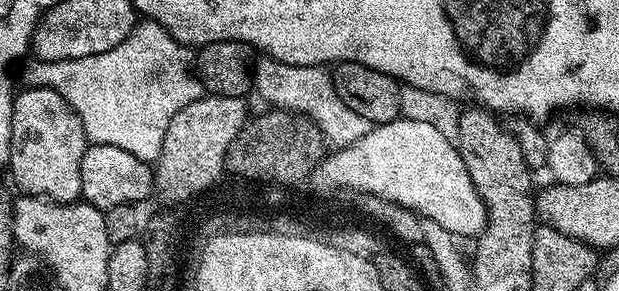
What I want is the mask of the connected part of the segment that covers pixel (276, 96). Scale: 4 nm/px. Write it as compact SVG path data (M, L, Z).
M261 57L253 65L253 91L266 99L268 106L283 111L294 111L306 115L325 135L330 144L337 147L347 147L359 141L369 132L370 123L355 109L350 109L335 93L333 76L325 67L304 67L303 65L283 65L283 61L275 61Z

